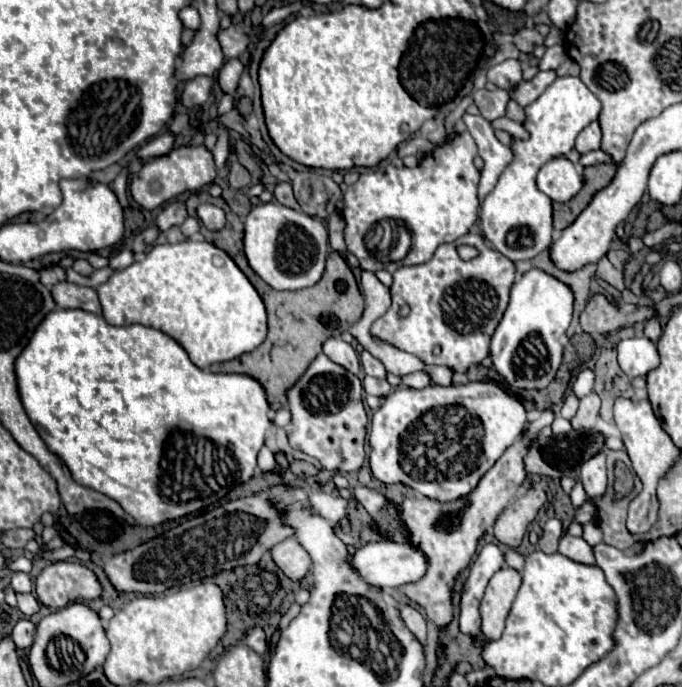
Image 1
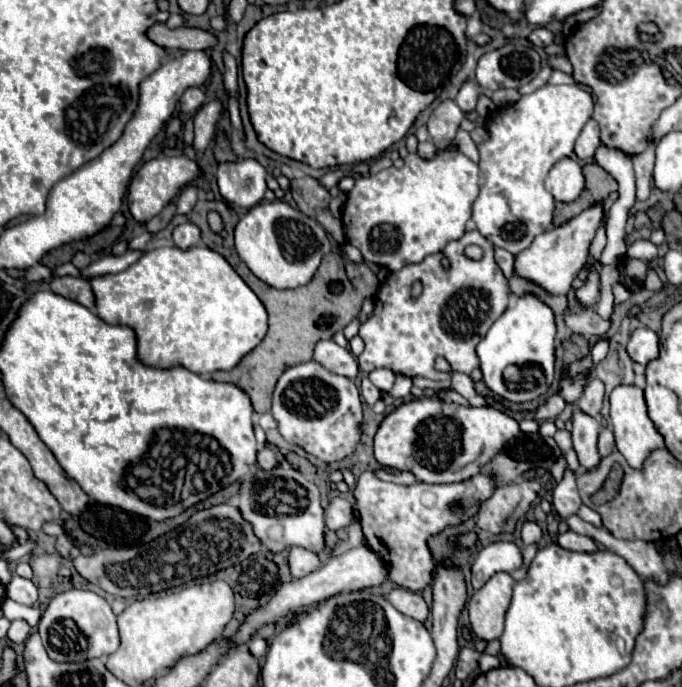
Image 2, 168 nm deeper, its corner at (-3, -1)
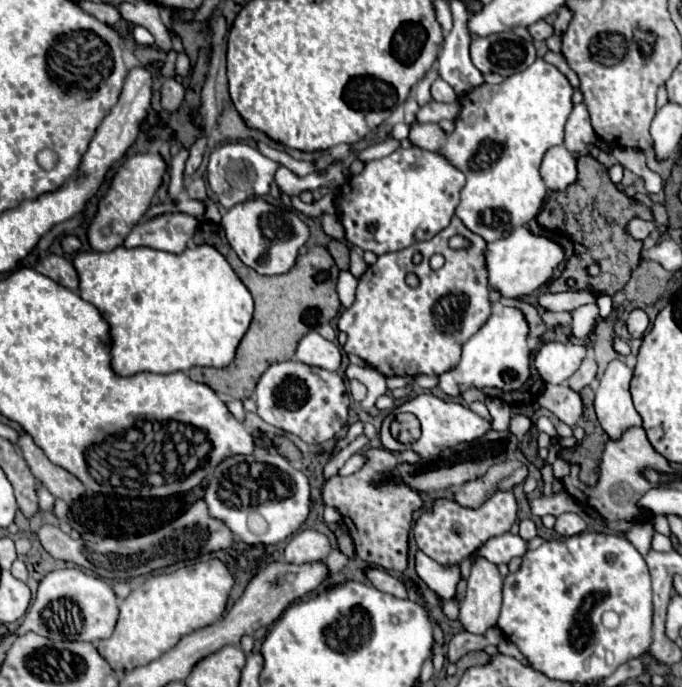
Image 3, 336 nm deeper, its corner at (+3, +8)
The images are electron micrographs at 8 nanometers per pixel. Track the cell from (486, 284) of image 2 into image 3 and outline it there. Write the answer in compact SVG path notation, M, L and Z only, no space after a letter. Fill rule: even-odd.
M452 217L450 225L432 239L380 255L360 277L354 305L344 309L338 319L338 329L348 337L344 351L358 355L384 377L442 375L442 371L458 365L462 345L488 321L492 309L486 271L482 271L482 247L486 247L486 241L462 227L458 217ZM454 235L468 239L470 247L450 249L448 239ZM414 251L422 253L420 265L412 263ZM434 253L446 259L444 267L438 271L432 271L428 265ZM410 271L420 277L416 289L408 287L404 281Z

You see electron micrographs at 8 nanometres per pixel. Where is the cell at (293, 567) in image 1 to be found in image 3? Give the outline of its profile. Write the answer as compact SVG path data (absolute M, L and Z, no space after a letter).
M306 529L298 531L286 545L284 557L288 563L316 563L326 561L330 553L330 541L326 535Z

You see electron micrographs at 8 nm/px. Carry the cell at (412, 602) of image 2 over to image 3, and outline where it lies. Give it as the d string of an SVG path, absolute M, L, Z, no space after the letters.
M368 567L368 569L366 569L366 577L368 577L368 581L370 581L378 591L384 591L384 593L396 595L396 597L400 597L400 599L406 599L406 597L408 597L406 587L404 587L396 577L388 575L384 569Z

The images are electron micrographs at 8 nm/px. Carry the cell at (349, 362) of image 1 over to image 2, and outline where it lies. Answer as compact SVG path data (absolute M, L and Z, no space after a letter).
M320 340L314 348L314 360L324 364L324 368L328 368L340 376L348 376L352 380L358 374L356 356L348 348L338 346L334 340Z

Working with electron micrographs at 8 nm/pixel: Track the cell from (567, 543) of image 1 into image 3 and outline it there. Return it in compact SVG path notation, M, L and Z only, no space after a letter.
M562 513L556 519L556 527L554 529L562 537L572 537L572 535L582 533L586 529L586 523L584 523L584 519L578 513Z

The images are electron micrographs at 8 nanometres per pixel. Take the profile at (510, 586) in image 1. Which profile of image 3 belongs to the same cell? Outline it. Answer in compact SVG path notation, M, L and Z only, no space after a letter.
M484 557L472 561L466 597L460 603L458 621L470 633L486 633L496 625L502 605L502 577L498 567Z

